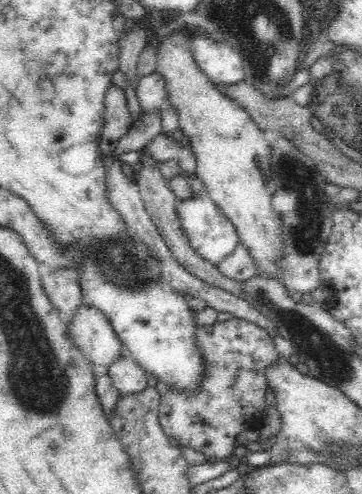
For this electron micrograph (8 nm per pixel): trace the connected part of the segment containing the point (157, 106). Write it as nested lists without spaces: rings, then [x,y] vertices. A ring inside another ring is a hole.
[[[158,73],[141,77],[135,90],[143,113],[162,112],[166,105],[167,92],[164,79]]]

